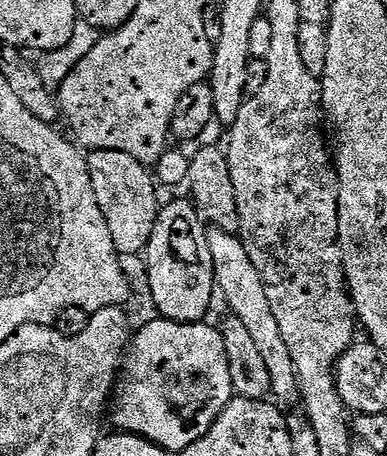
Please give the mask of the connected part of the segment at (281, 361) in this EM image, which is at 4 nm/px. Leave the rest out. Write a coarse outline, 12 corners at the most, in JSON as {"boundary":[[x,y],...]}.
{"boundary":[[207,232],[215,289],[257,346],[277,401],[299,382],[244,243]]}

